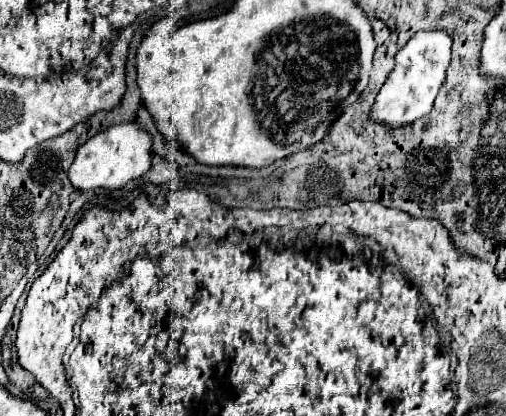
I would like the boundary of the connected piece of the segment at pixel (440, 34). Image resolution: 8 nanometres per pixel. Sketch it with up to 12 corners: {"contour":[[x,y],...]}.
{"contour":[[415,33],[395,55],[369,117],[389,127],[429,115],[451,35]]}

